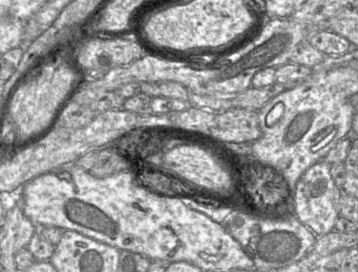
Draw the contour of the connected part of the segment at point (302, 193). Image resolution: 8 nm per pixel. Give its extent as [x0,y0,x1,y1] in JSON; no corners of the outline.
[288,160,342,237]

